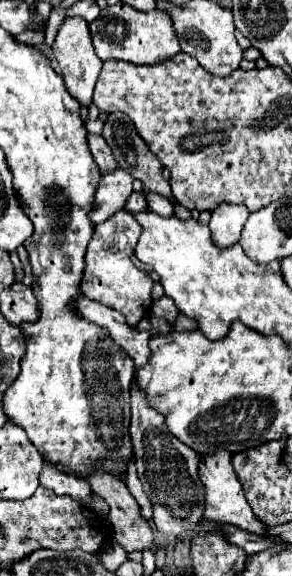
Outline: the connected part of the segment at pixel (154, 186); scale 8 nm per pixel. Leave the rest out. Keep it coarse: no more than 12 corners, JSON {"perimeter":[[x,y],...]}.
{"perimeter":[[123,112],[103,124],[105,142],[121,168],[145,190],[169,198],[163,164]]}

